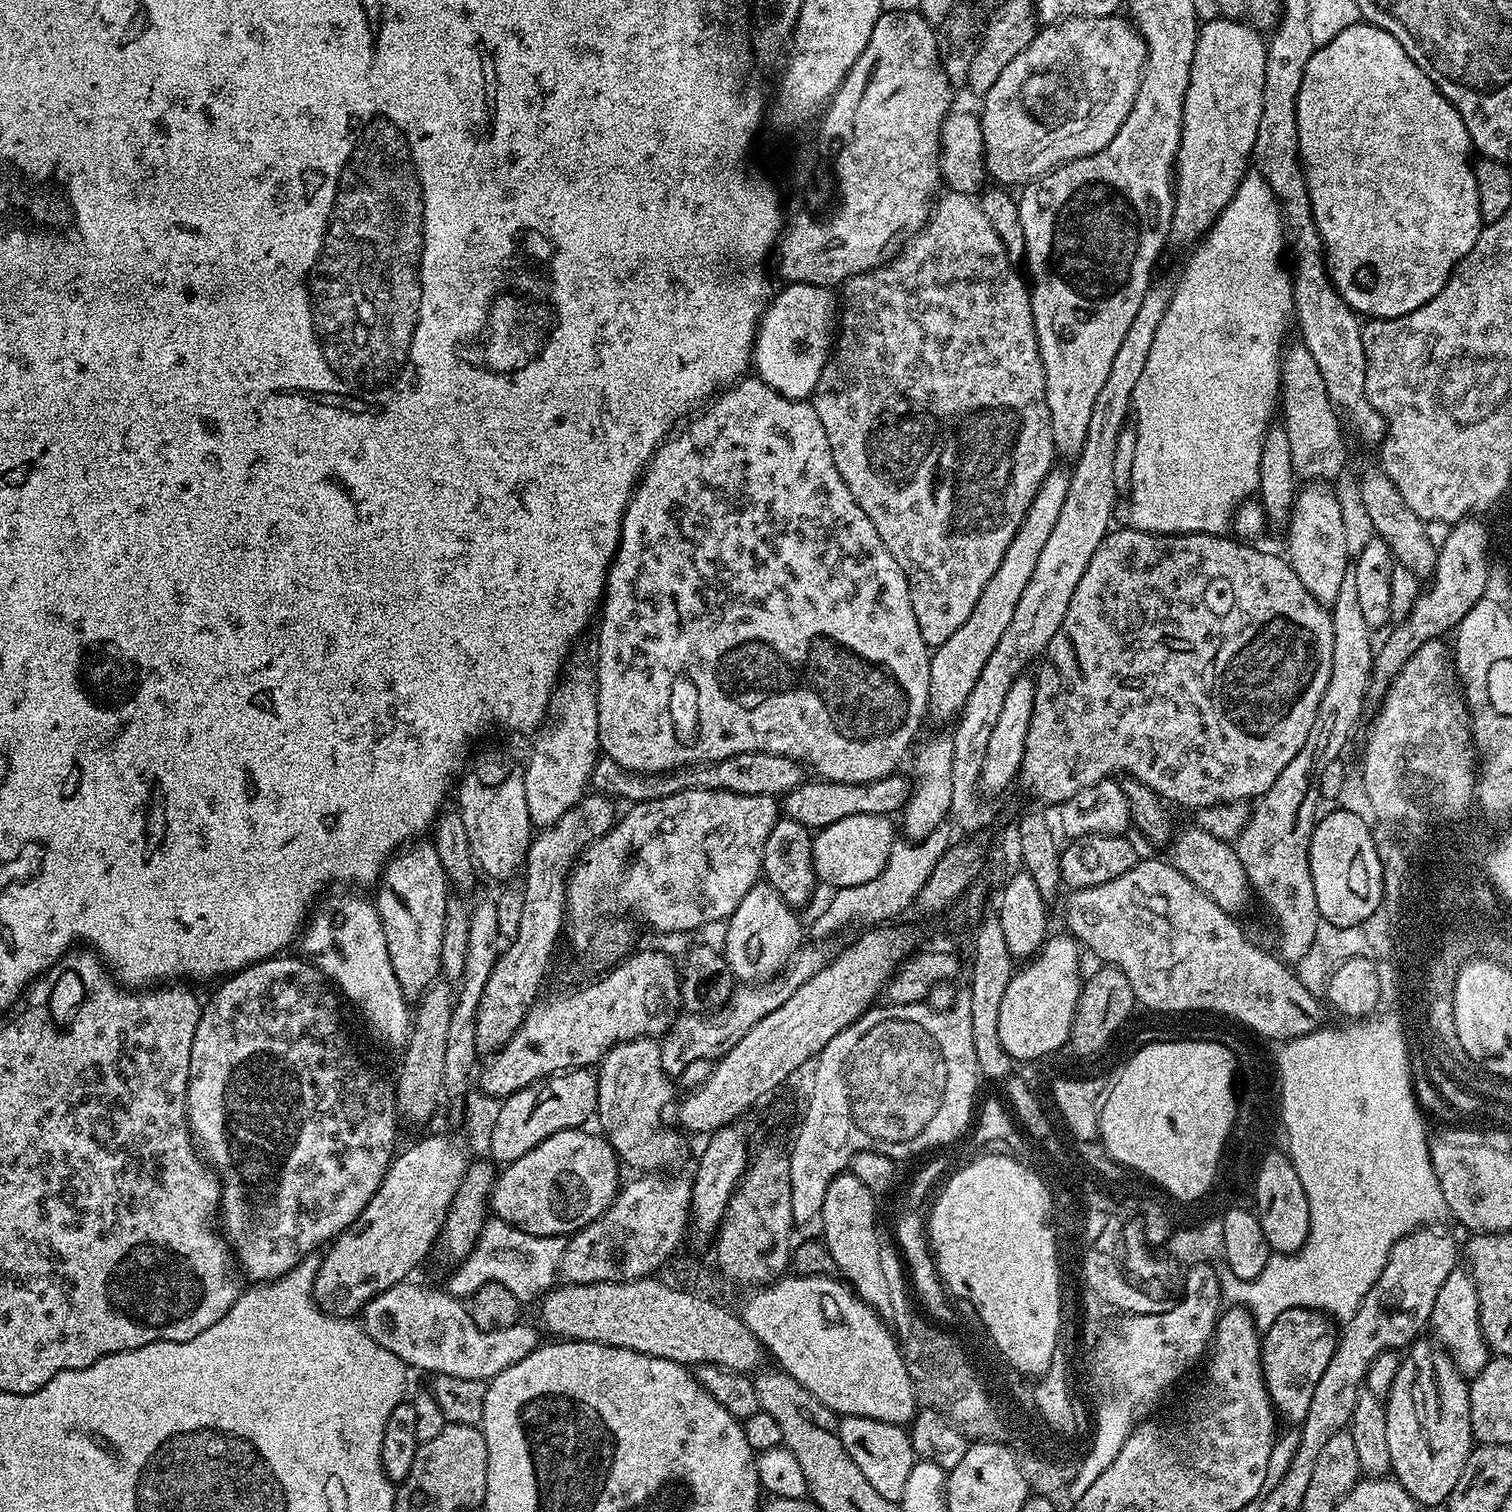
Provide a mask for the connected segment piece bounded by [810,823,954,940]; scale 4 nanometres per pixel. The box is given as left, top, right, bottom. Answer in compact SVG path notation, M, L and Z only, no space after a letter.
M942 823L930 836L921 842L911 843L905 839L897 839L892 844L890 858L878 878L861 886L835 889L828 906L817 916L812 924L810 934L824 940L834 932L848 927L852 922L866 922L868 926L878 926L887 923L890 918L902 913L909 905L912 906L921 892L922 886L929 880L938 866L940 858L951 847L954 837L947 823Z

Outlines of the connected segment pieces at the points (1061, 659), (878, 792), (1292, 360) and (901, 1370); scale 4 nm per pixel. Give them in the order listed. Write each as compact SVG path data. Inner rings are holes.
M1131 526L1120 528L1117 532L1116 529L1109 531L1102 538L1098 550L1094 550L1094 558L1090 558L1090 566L1086 566L1086 574L1082 574L1078 581L1074 598L1070 598L1070 607L1066 610L1066 618L1062 618L1062 626L1058 626L1058 634L1050 638L1043 661L1045 664L1041 666L1040 673L1035 673L1034 714L1026 734L1019 783L1024 783L1042 803L1059 806L1079 791L1115 777L1115 772L1124 772L1120 774L1150 786L1150 790L1154 790L1169 805L1181 804L1191 810L1213 808L1216 804L1252 802L1274 786L1274 778L1290 766L1290 758L1302 750L1310 734L1310 726L1314 726L1322 694L1326 694L1326 682L1330 682L1334 626L1331 611L1319 604L1306 586L1302 586L1298 574L1283 555L1259 552L1248 544L1251 543L1241 542L1228 534L1165 534L1144 532Z
M901 774L883 776L869 784L838 784L833 780L817 779L816 784L802 782L794 790L784 793L782 812L787 819L802 822L810 830L819 830L854 814L888 816L899 813L912 796L913 785Z
M1289 343L1282 352L1278 401L1282 416L1284 412L1282 427L1286 430L1286 438L1290 438L1290 458L1301 481L1332 482L1328 480L1342 475L1344 463L1348 460L1348 452L1344 449L1346 432L1342 427L1341 417L1328 396L1326 382L1322 382L1322 370L1318 370L1314 354L1306 350L1304 343L1295 343Z
M788 1274L767 1286L757 1287L755 1290L757 1292L753 1296L746 1297L744 1305L738 1308L740 1320L755 1334L765 1353L770 1354L771 1359L773 1356L780 1363L777 1365L784 1373L790 1378L794 1378L806 1390L810 1390L810 1394L814 1394L814 1398L818 1398L820 1404L824 1404L841 1417L861 1416L862 1418L874 1418L878 1422L888 1422L901 1426L907 1425L912 1417L916 1415L918 1411L916 1395L912 1389L910 1374L906 1370L904 1353L900 1350L897 1337L893 1334L889 1325L888 1328L884 1325L887 1323L877 1316L876 1311L865 1300L860 1299L843 1279L830 1276L797 1276L795 1274Z

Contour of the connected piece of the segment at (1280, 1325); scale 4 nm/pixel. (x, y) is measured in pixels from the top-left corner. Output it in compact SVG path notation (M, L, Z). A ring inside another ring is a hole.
M1314 1308L1286 1310L1286 1314L1278 1314L1263 1333L1260 1342L1261 1369L1269 1398L1283 1419L1285 1416L1290 1423L1296 1424L1292 1426L1303 1425L1310 1410L1310 1398L1314 1398L1314 1386L1318 1386L1318 1378L1322 1378L1326 1366L1330 1366L1337 1339L1337 1325L1323 1311Z

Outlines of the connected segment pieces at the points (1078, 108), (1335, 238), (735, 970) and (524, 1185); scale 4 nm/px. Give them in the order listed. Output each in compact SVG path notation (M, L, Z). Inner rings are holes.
M1123 15L1115 16L1071 16L1069 20L1062 20L1058 24L1049 24L1037 31L1035 38L1028 46L999 75L994 86L990 86L988 92L983 93L984 109L979 109L980 125L984 138L984 165L987 173L992 176L997 185L1013 186L1012 184L1027 185L1029 182L1046 175L1061 164L1069 164L1071 160L1077 160L1083 156L1094 154L1102 150L1112 141L1114 134L1126 122L1130 110L1136 101L1136 95L1140 89L1140 78L1144 74L1144 65L1148 59L1148 43L1139 31Z
M1357 22L1346 26L1342 34L1313 51L1302 74L1296 117L1300 163L1304 169L1304 181L1308 184L1312 217L1320 231L1320 239L1324 241L1323 253L1332 285L1338 290L1340 297L1348 303L1353 312L1374 320L1405 316L1418 310L1418 306L1433 300L1447 286L1448 279L1456 271L1462 257L1470 254L1474 242L1478 242L1482 227L1474 164L1471 159L1468 161L1468 155L1473 155L1474 152L1472 139L1456 107L1437 90L1434 82L1430 82L1425 72L1412 61L1410 54L1406 54L1402 42L1398 42L1394 34L1382 30L1377 24Z
M758 882L738 902L734 914L726 921L722 953L732 969L732 975L741 985L763 984L781 975L801 951L806 932L800 929L793 905L788 904L767 882Z
M571 1128L570 1130L562 1130L558 1134L554 1134L550 1138L546 1138L538 1146L534 1146L526 1154L522 1154L522 1158L518 1158L512 1164L507 1165L497 1175L490 1197L490 1212L495 1219L505 1220L510 1226L516 1227L518 1230L525 1231L526 1234L540 1235L540 1236L563 1236L565 1238L571 1237L573 1232L578 1232L590 1222L594 1222L600 1217L603 1212L609 1208L614 1202L617 1192L622 1187L622 1179L620 1180L620 1168L622 1169L622 1161L617 1156L615 1149L608 1144L603 1135L595 1134L591 1136L590 1133L584 1132L588 1130L581 1130L580 1128Z

